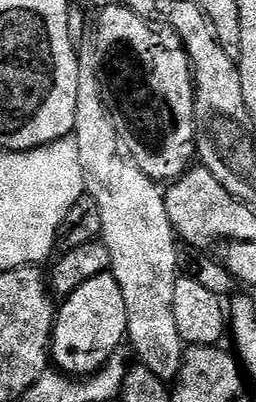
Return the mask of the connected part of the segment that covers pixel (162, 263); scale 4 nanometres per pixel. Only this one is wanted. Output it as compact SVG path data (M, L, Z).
M91 50L79 52L80 68L78 69L78 103L74 113L76 130L74 138L78 145L78 161L82 165L84 190L96 205L96 213L100 221L102 242L110 253L110 273L118 281L122 289L122 301L126 301L126 317L128 318L127 342L132 342L136 350L139 366L150 369L150 373L165 381L175 380L180 372L180 360L184 351L178 325L174 325L174 285L178 278L176 272L176 243L178 236L172 229L164 205L164 191L157 180L150 178L131 158L122 154L122 144L118 137L118 129L112 120L107 105L100 96L100 77L96 56Z

